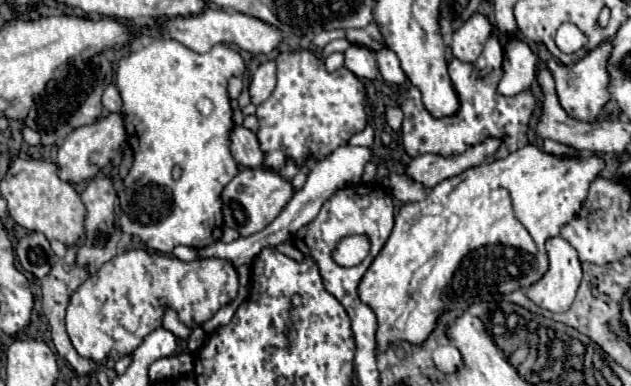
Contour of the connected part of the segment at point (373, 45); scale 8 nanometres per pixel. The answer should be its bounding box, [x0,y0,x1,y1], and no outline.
[347,22,385,52]

